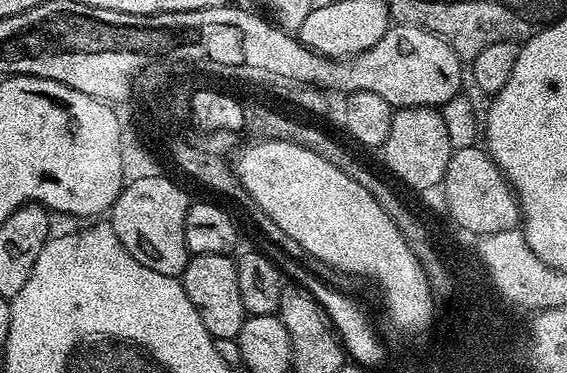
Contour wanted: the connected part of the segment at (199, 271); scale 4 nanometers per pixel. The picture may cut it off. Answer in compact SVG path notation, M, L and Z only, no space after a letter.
M193 255L184 268L182 290L188 296L188 303L196 311L196 316L202 318L204 331L209 332L213 340L237 339L246 313L242 306L242 293L238 290L236 261L231 255Z

